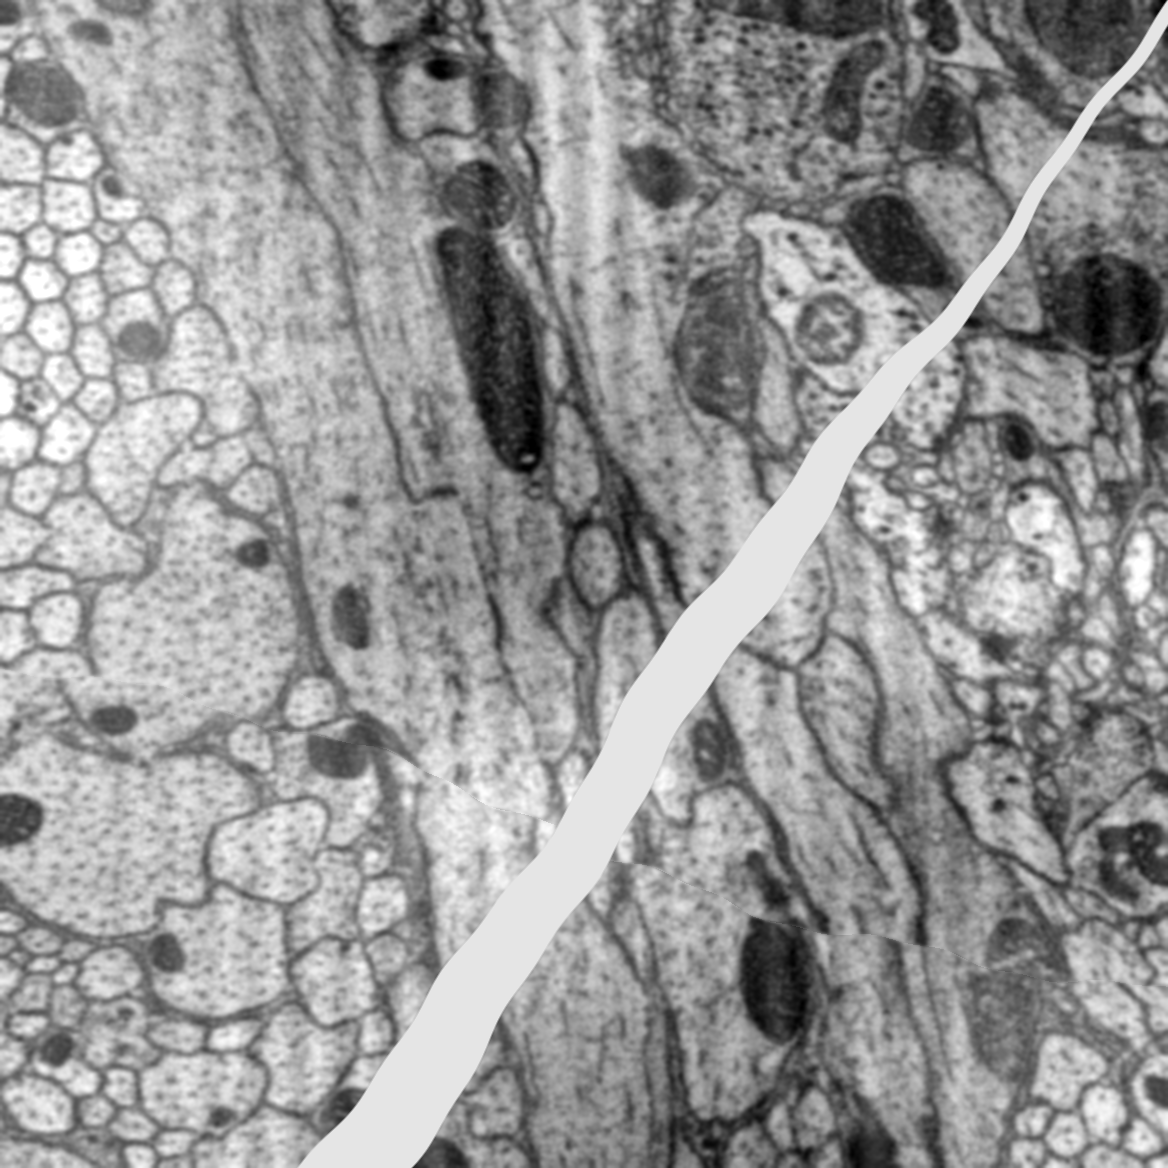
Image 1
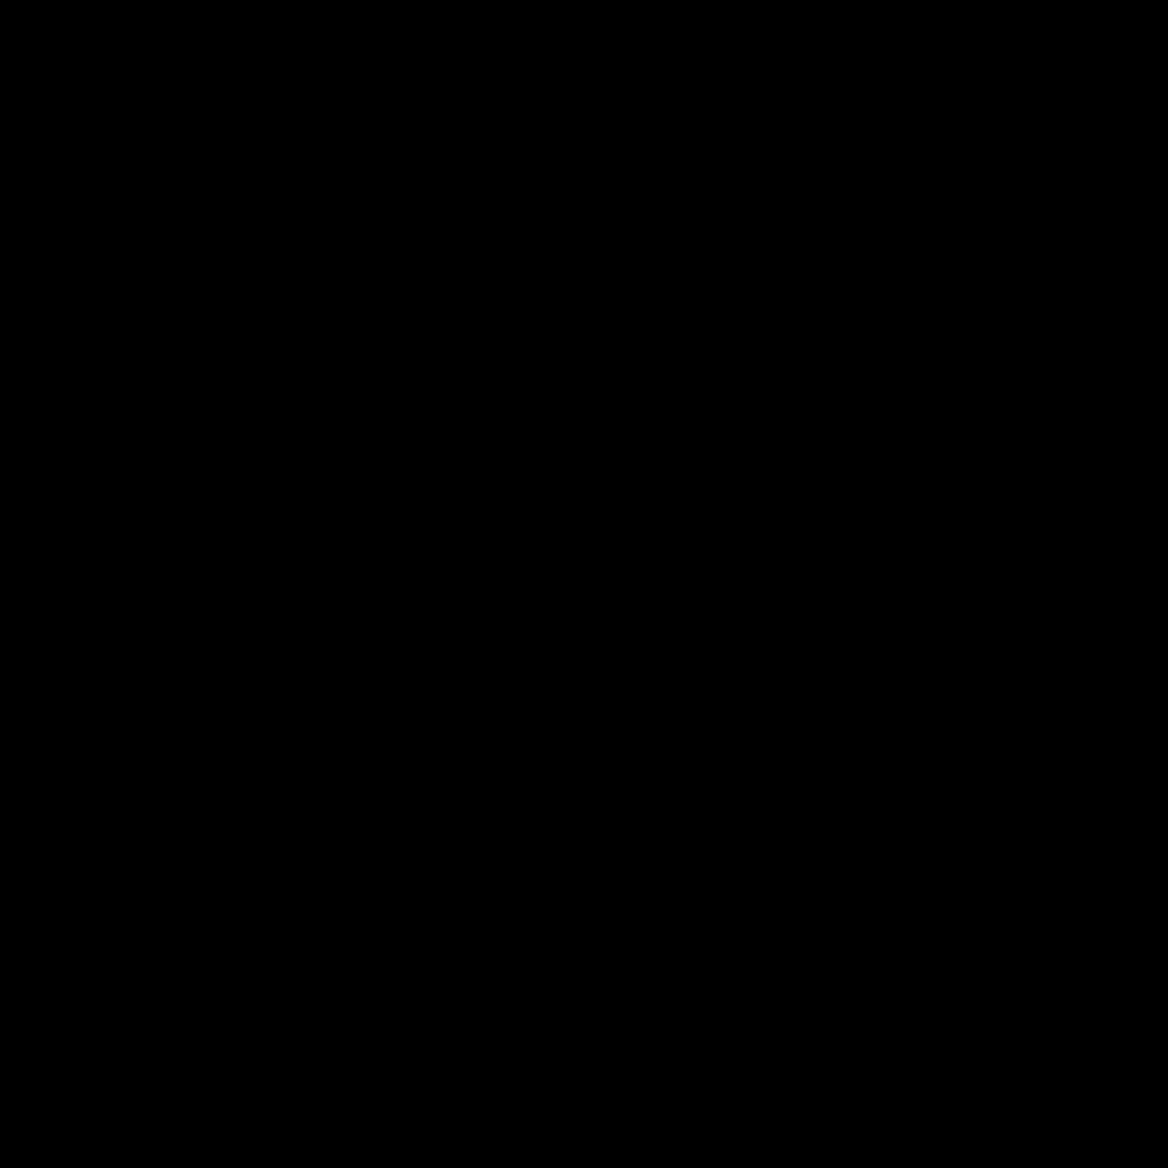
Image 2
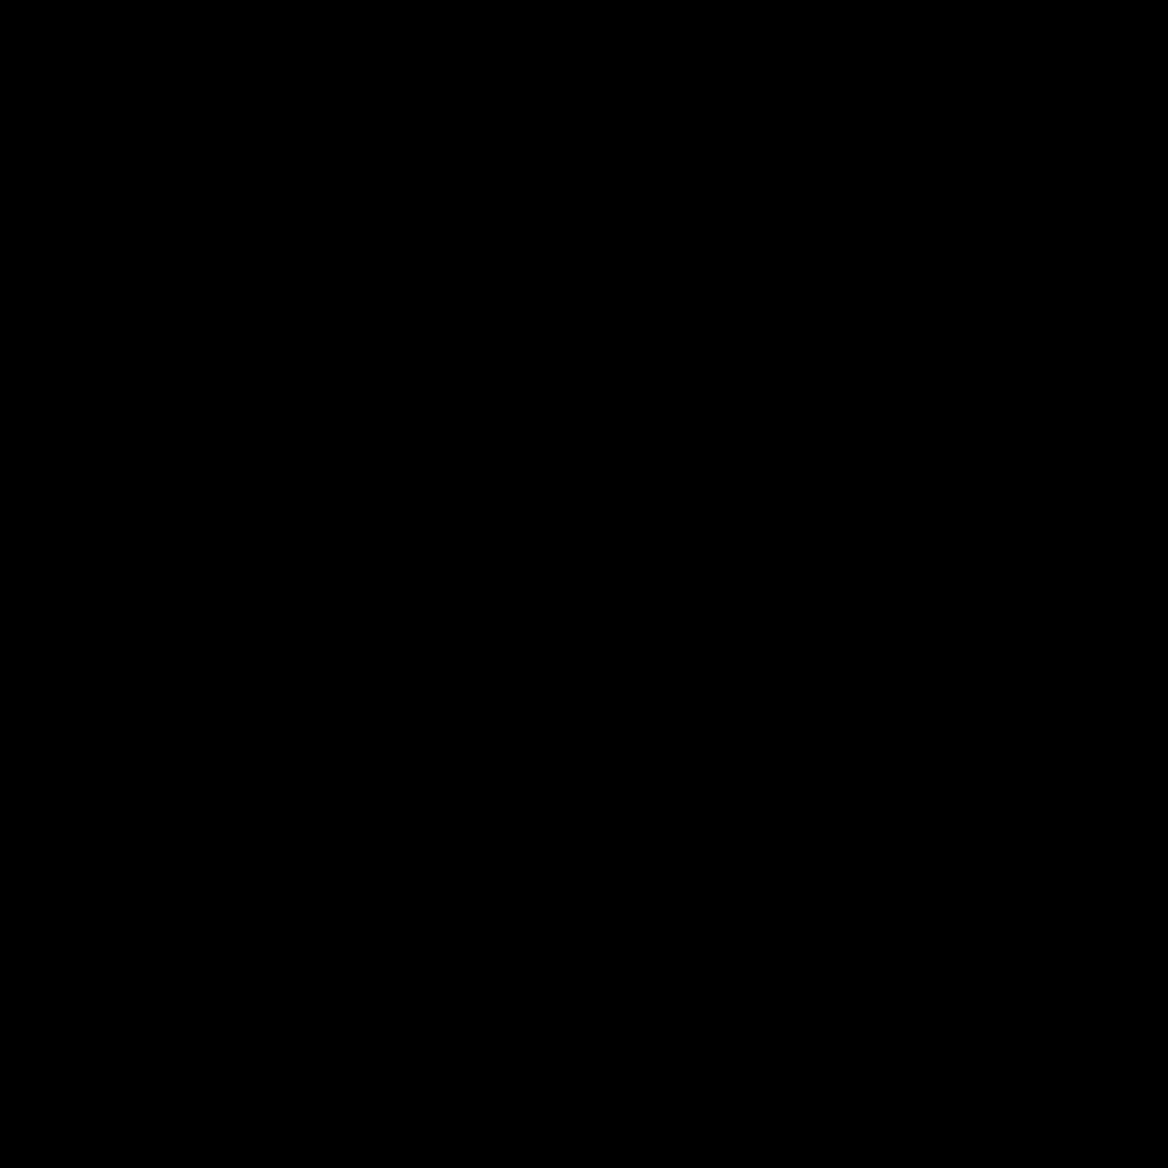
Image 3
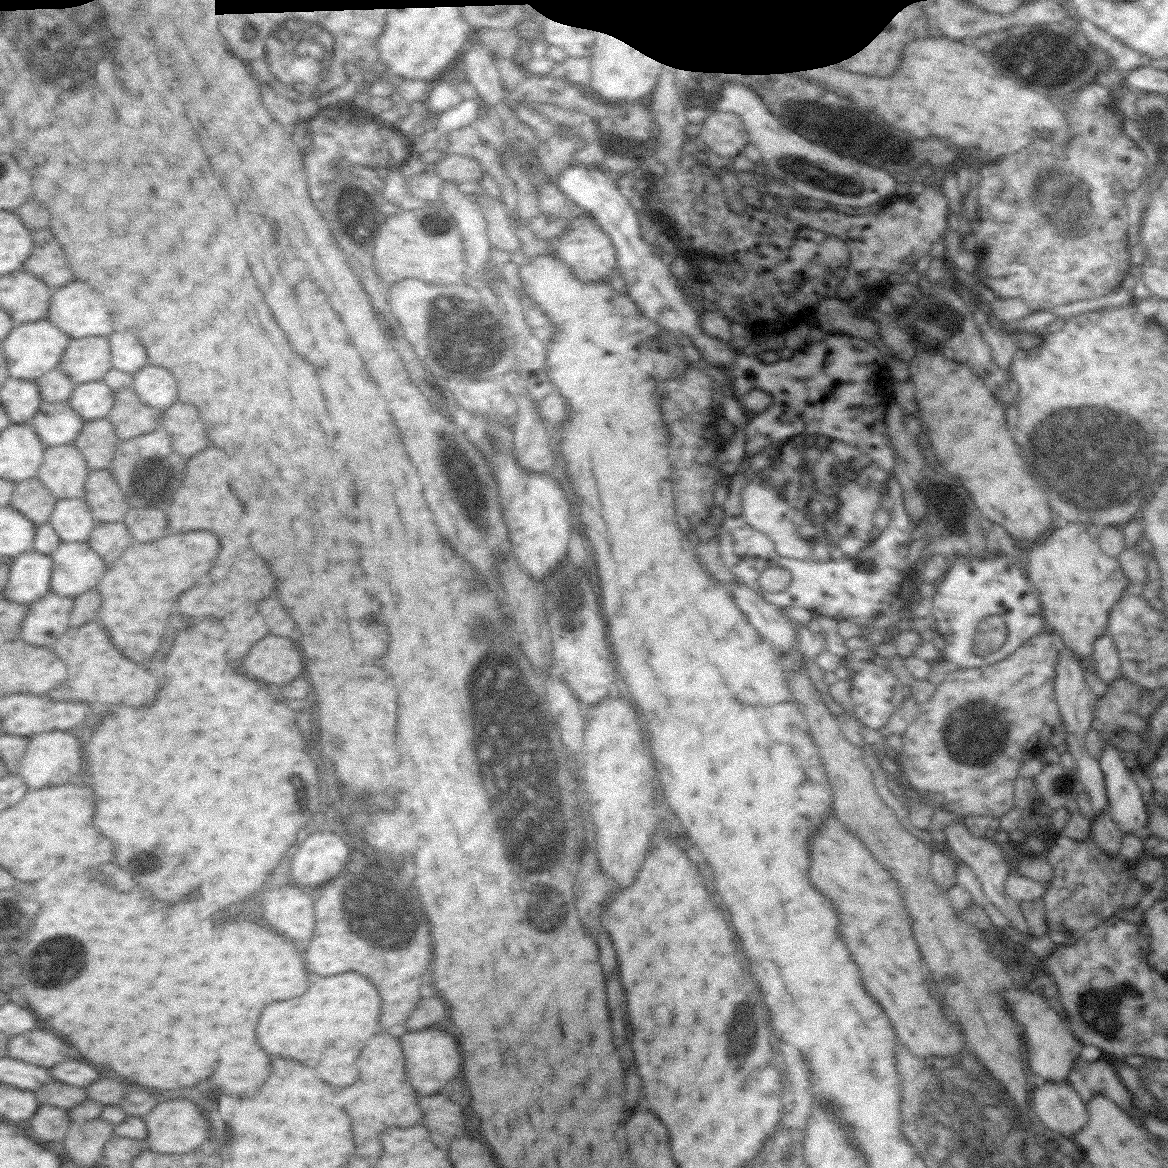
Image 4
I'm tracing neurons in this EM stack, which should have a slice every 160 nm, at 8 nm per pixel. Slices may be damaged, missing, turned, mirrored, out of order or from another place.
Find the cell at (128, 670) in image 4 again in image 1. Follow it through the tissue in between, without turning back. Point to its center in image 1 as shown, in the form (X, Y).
(114, 551)

